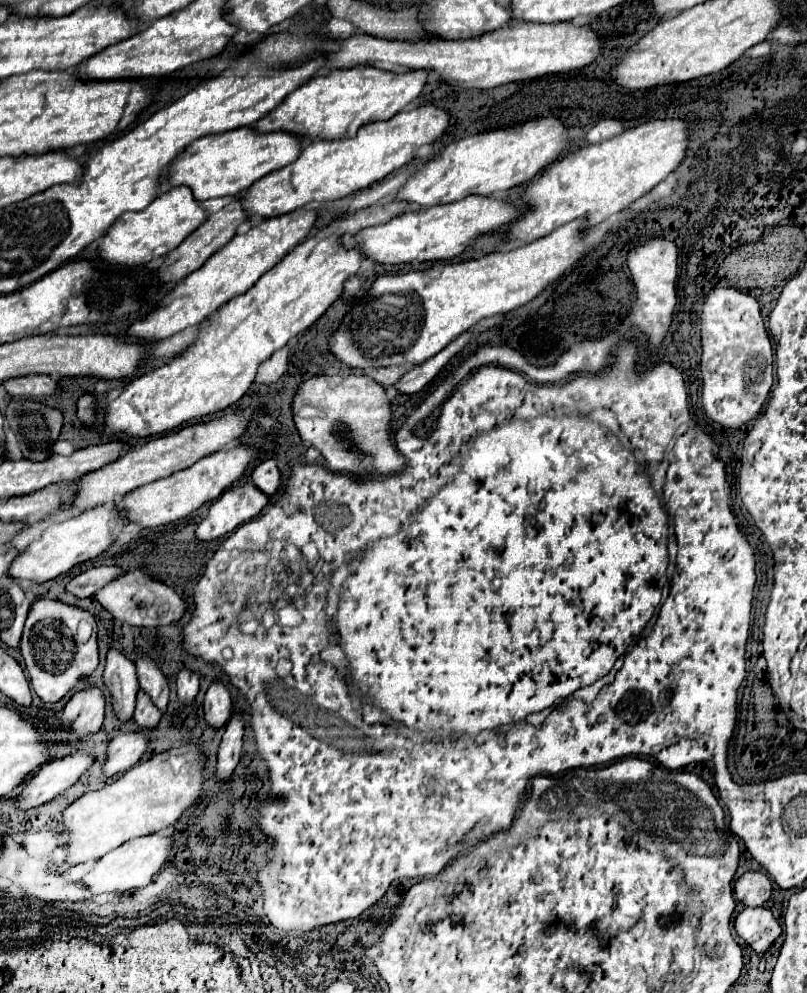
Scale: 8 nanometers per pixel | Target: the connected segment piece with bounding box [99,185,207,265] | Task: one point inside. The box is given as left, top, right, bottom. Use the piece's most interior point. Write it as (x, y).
(136, 237)

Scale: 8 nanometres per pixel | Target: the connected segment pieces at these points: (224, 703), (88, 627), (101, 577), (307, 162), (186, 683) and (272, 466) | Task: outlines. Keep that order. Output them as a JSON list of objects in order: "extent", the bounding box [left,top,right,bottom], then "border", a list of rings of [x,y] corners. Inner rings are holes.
[{"extent":[205,681,231,727],"border":[[[213,681],[205,695],[205,719],[213,727],[221,727],[231,715],[231,693],[223,681]]]},{"extent":[19,599,99,703],"border":[[[35,599],[29,609],[19,647],[31,687],[43,703],[55,703],[65,697],[79,679],[89,677],[99,663],[95,615],[59,599]]]},{"extent":[67,565,123,597],"border":[[[117,565],[93,567],[93,569],[89,569],[89,571],[73,577],[71,583],[67,585],[67,591],[71,591],[77,597],[91,597],[99,589],[103,589],[107,583],[115,581],[121,575],[123,575],[123,569],[117,567]]]},{"extent":[241,103,453,217],"border":[[[429,103],[409,111],[401,111],[387,121],[367,123],[357,131],[355,137],[333,141],[315,139],[303,147],[297,161],[253,183],[241,201],[245,203],[249,217],[277,217],[295,211],[311,201],[329,201],[351,195],[353,191],[365,189],[371,183],[387,177],[391,171],[411,163],[421,145],[433,143],[447,131],[451,119],[453,117],[449,111]]]},{"extent":[177,667,199,703],"border":[[[183,667],[177,675],[177,695],[181,703],[193,703],[197,691],[199,691],[199,675],[189,667]]]},{"extent":[251,459,281,495],"border":[[[273,459],[263,461],[251,475],[253,483],[267,495],[277,493],[279,485],[281,485],[281,469],[277,467],[277,463]]]}]

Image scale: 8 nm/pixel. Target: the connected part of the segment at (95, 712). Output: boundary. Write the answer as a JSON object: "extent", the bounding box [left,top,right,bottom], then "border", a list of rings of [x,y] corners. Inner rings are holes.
{"extent":[61,685,105,741],"border":[[[89,685],[87,689],[73,693],[73,697],[67,701],[61,713],[63,725],[71,725],[77,733],[75,739],[79,741],[85,741],[91,733],[95,733],[103,725],[103,717],[105,695],[97,685]]]}

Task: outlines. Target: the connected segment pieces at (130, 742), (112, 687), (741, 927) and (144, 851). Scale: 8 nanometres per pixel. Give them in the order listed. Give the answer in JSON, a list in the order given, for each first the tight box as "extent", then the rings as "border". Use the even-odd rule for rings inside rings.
[{"extent":[105,731,149,777],"border":[[[129,731],[113,737],[107,751],[105,775],[111,777],[115,773],[123,773],[139,763],[141,755],[149,749],[149,737],[145,731]]]},{"extent":[103,647,139,721],"border":[[[111,647],[107,651],[107,665],[105,665],[105,673],[103,673],[103,683],[111,695],[113,711],[117,713],[117,717],[123,721],[131,719],[133,709],[135,709],[135,695],[139,691],[139,683],[137,683],[133,661],[129,661],[119,649]]]},{"extent":[735,907,781,955],"border":[[[743,907],[735,917],[735,931],[759,955],[765,953],[781,935],[781,927],[767,907]]]},{"extent":[81,831,175,895],"border":[[[161,831],[161,833],[151,833],[133,841],[127,841],[125,845],[119,845],[115,851],[109,851],[99,859],[99,863],[81,879],[83,885],[89,887],[93,895],[107,893],[107,891],[125,891],[133,887],[143,887],[145,881],[155,875],[165,861],[171,857],[175,849],[175,837],[171,831]],[[133,843],[133,845],[129,845]],[[133,847],[133,849],[131,849]]]}]

